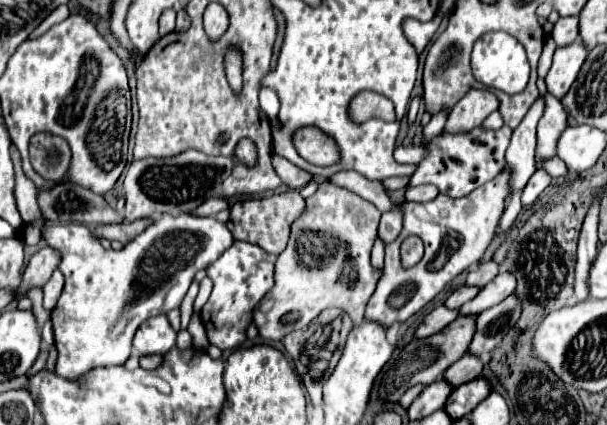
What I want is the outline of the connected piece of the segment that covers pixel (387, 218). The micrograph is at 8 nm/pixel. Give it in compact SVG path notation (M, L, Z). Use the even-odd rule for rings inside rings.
M404 201L396 203L396 207L394 207L392 211L382 213L378 235L380 235L386 243L394 241L394 239L400 235L400 231L402 231L402 217L404 217L404 213L402 213L402 209L400 209L402 203L404 203Z

